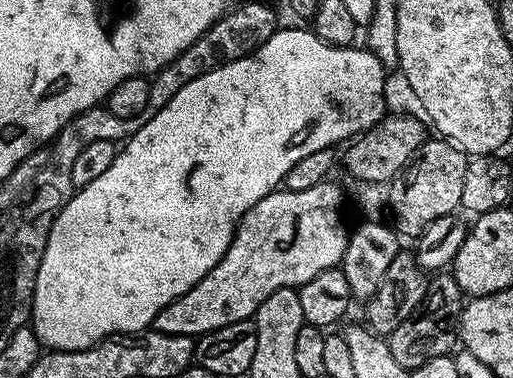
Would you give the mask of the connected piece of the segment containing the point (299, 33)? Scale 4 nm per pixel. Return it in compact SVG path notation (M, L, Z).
M280 27L263 45L251 51L246 57L235 61L225 61L217 65L212 71L192 79L192 83L184 83L164 107L153 110L143 120L142 126L118 149L116 159L112 159L112 167L104 171L104 175L92 179L92 183L81 186L74 196L67 201L66 206L56 215L56 219L50 228L48 243L44 247L42 262L36 275L34 284L34 303L32 306L32 328L39 341L47 350L59 349L60 351L80 351L93 345L99 345L107 339L117 338L119 335L137 335L149 330L153 326L156 315L168 307L176 299L180 299L228 251L228 247L234 238L234 232L238 230L238 224L244 219L244 215L260 199L264 199L270 193L275 192L285 182L288 171L316 151L334 149L351 139L368 132L376 123L380 123L387 116L386 109L386 73L387 66L375 53L365 47L354 49L353 44L333 45L324 43L309 28L286 29Z

